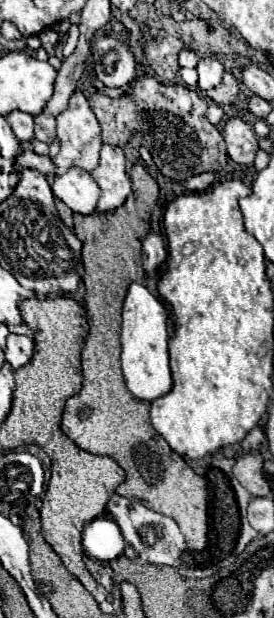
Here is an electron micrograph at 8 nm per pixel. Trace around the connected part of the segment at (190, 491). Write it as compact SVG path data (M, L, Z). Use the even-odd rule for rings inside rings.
M135 164L131 168L131 182L135 184L135 198L131 194L131 198L113 212L93 212L89 216L75 214L75 234L83 242L81 255L85 266L83 282L87 292L85 308L89 336L81 354L83 388L67 400L61 428L79 448L117 460L117 464L127 472L127 480L117 488L117 494L137 498L151 510L171 516L179 524L187 546L191 550L203 550L207 544L207 482L169 448L161 434L155 432L149 422L149 402L143 402L129 392L119 364L121 308L129 284L145 278L141 240L151 231L151 208L159 198L159 186L143 164Z

